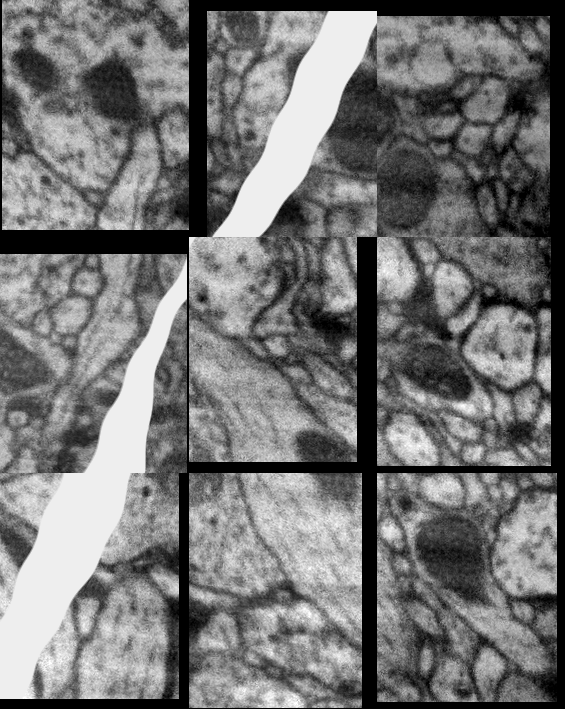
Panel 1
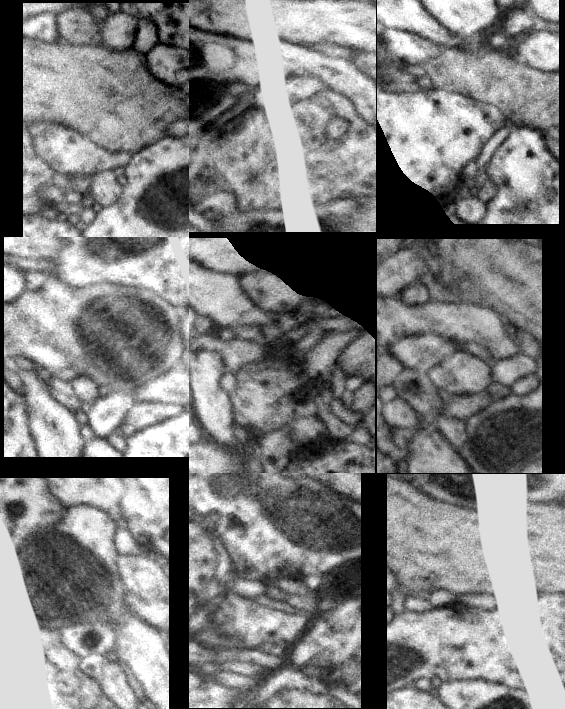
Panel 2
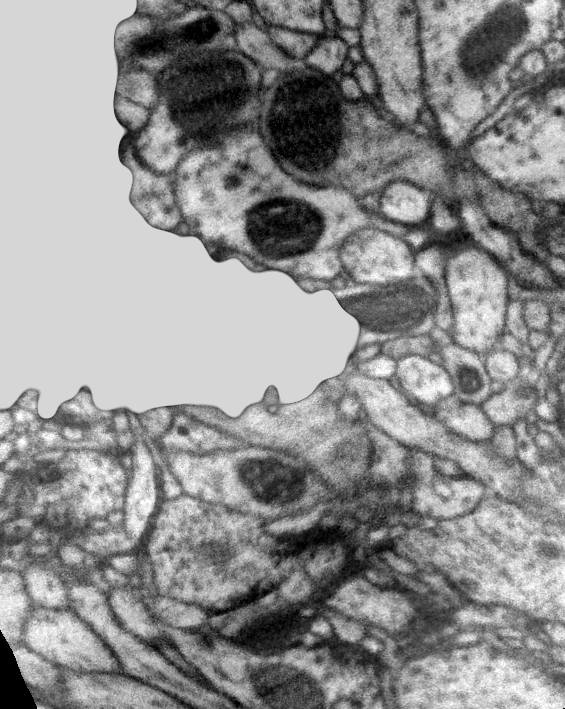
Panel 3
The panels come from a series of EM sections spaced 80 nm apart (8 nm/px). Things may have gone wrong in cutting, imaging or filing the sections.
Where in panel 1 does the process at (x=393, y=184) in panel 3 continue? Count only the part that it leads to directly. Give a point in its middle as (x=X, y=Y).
(x=449, y=288)

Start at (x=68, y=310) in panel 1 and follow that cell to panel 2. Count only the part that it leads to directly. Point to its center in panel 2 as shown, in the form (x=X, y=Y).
(x=118, y=30)

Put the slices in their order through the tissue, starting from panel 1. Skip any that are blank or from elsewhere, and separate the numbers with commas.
1, 2, 3

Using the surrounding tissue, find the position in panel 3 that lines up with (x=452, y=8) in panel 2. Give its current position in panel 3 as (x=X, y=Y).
(x=482, y=269)

